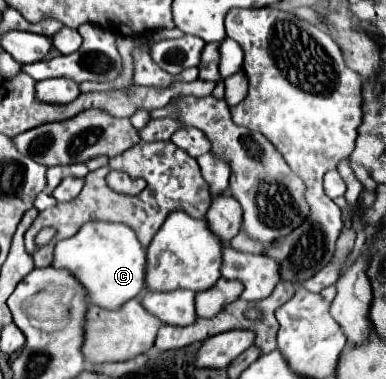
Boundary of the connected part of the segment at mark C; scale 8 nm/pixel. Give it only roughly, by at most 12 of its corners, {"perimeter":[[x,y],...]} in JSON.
{"perimeter":[[89,221],[55,245],[89,303],[145,289],[147,247],[129,225]]}

